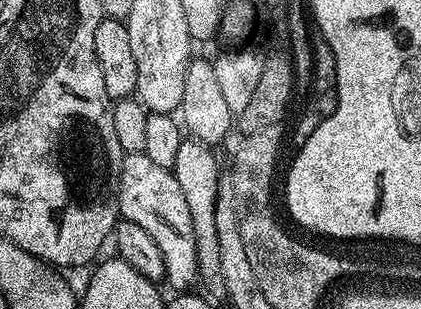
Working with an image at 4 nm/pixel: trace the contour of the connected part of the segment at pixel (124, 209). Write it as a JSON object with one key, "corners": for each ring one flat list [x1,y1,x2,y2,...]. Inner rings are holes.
{"corners":[[145,153,126,155,119,173,119,213,122,221,141,224,153,244,161,248,167,269,166,281,171,281,176,291,193,287,195,277,198,279,201,274,199,245,193,232,193,216,189,216,185,196,170,169,158,167]]}

